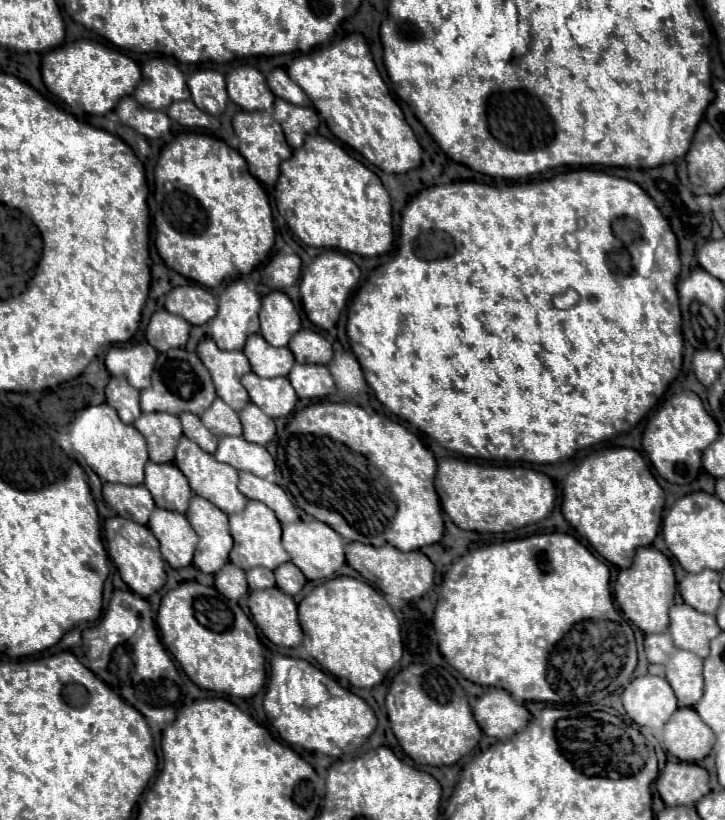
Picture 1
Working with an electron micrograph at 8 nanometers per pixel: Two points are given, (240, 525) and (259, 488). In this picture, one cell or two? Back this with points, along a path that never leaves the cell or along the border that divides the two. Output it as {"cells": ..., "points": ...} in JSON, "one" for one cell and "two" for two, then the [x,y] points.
{"cells":"two","points":[[248,501],[256,500],[257,502],[262,502],[269,510],[275,512],[277,520],[281,523],[282,538]]}

